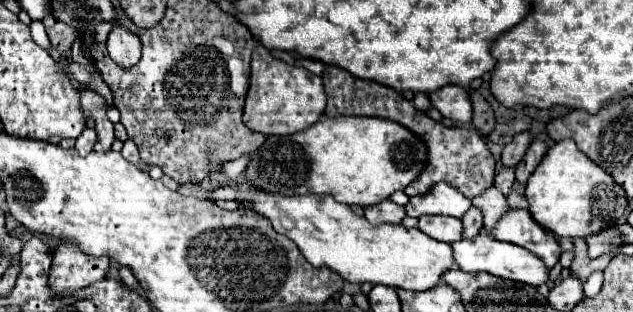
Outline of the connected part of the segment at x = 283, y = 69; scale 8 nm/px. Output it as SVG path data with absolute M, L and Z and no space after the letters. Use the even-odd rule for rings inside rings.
M261 43L255 45L251 55L251 79L243 107L243 121L251 131L265 135L291 135L307 129L323 117L325 89L319 75L309 73L301 65L287 65L273 57Z

